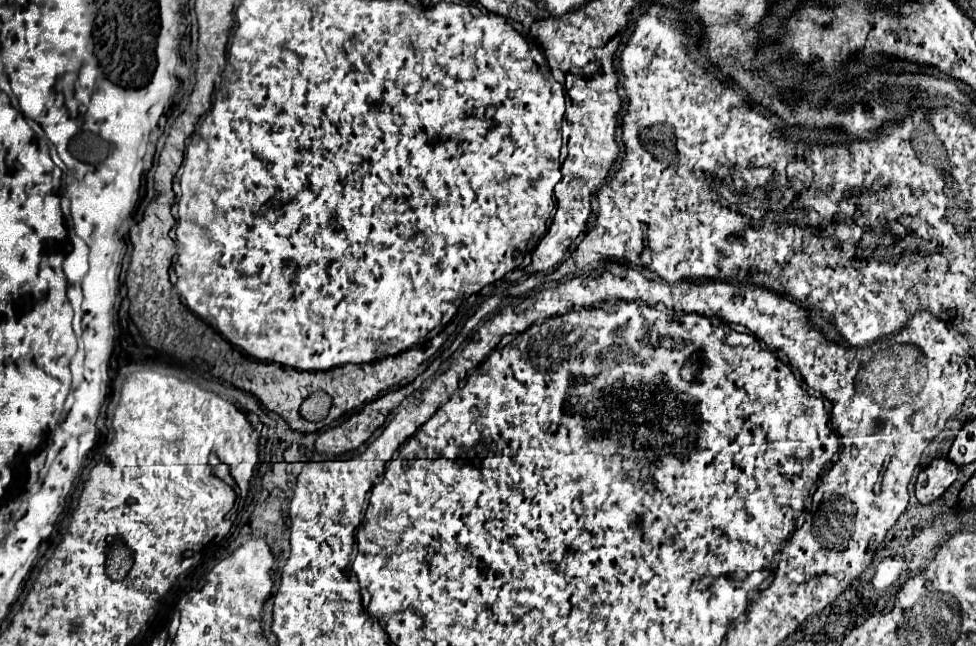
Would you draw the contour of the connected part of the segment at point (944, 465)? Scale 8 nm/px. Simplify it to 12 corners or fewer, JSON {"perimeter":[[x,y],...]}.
{"perimeter":[[935,458],[917,476],[921,504],[937,500],[957,478],[957,466]]}

